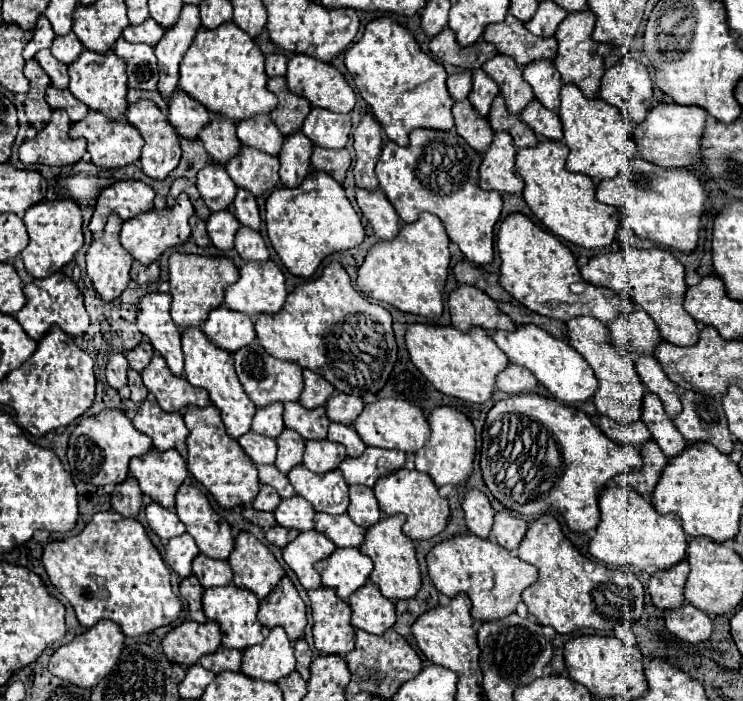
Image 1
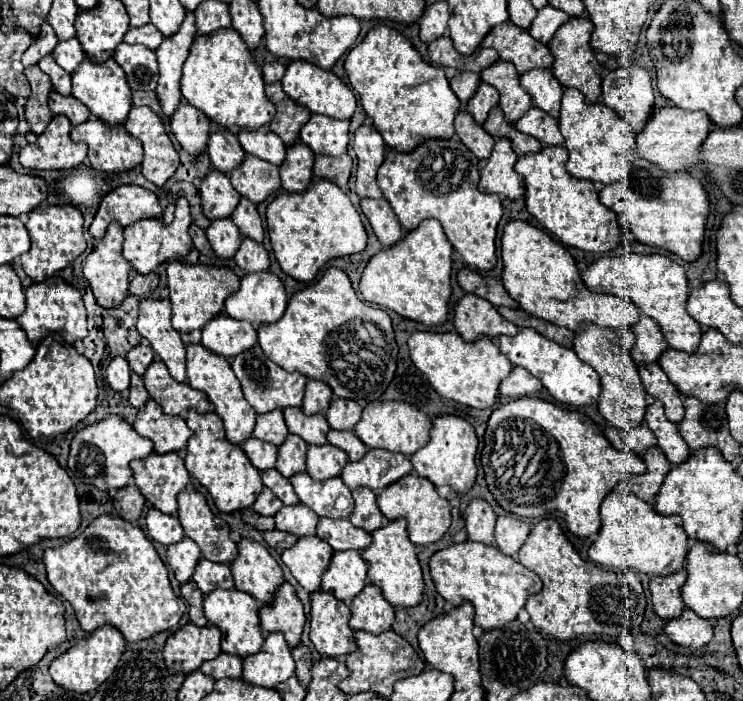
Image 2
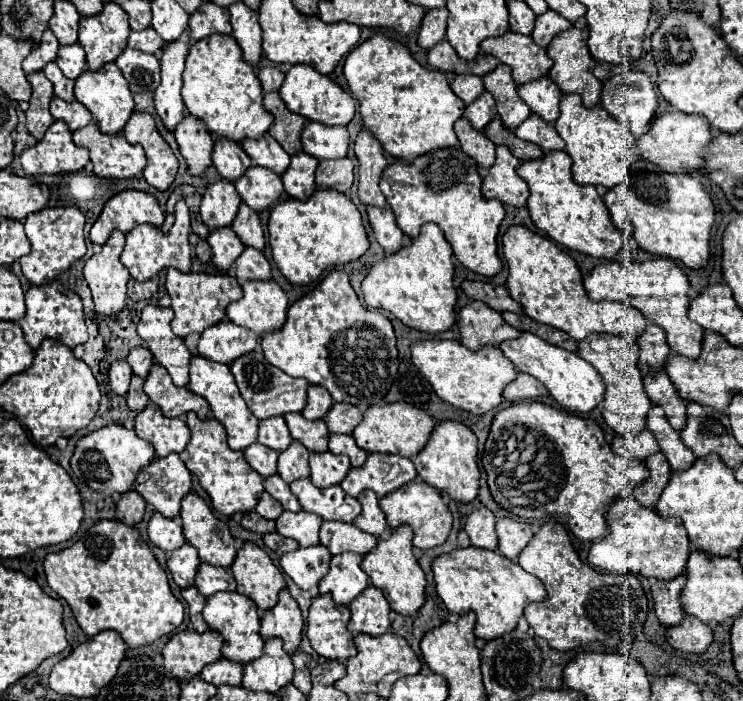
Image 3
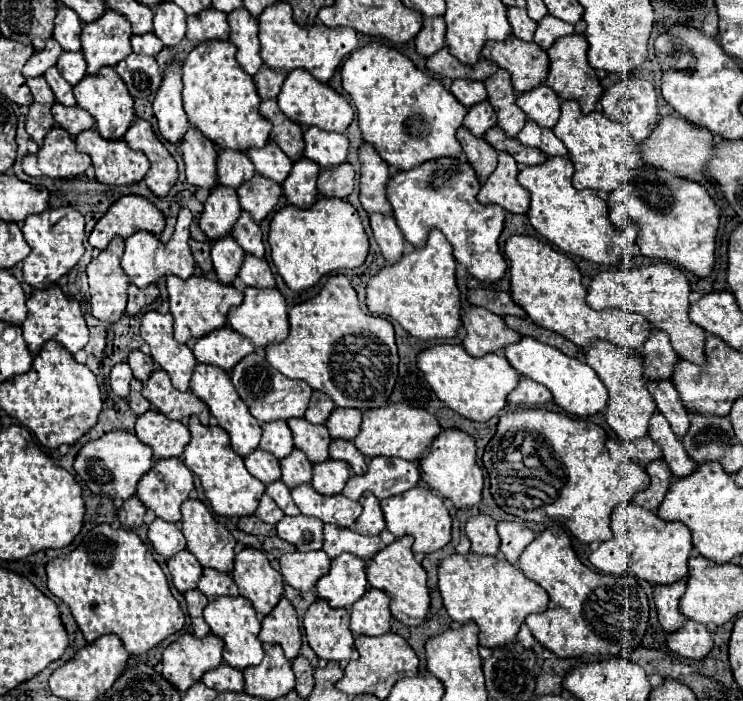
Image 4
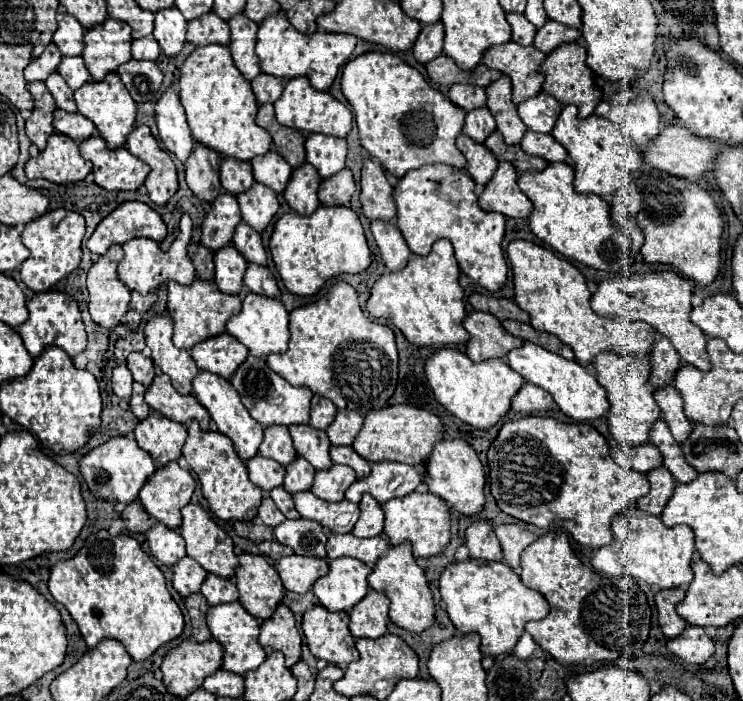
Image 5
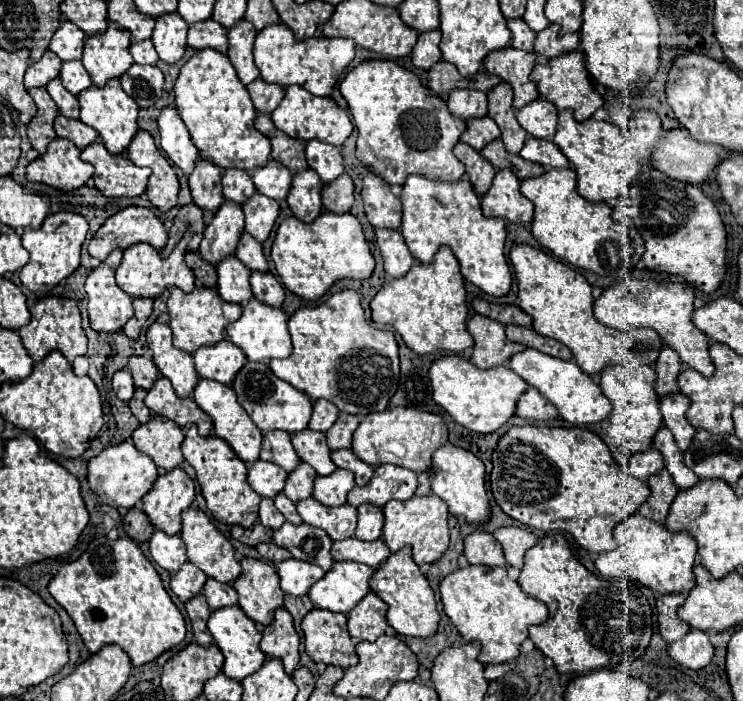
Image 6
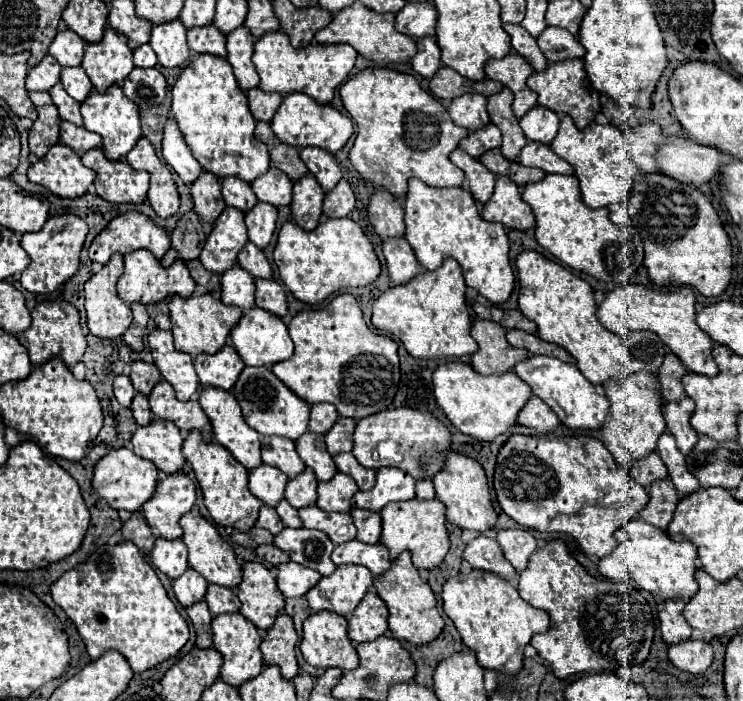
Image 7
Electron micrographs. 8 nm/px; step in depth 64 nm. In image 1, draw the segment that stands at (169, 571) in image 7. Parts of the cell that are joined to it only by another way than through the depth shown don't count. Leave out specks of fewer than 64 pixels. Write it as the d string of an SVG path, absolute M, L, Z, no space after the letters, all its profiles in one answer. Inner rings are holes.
M156 502L146 506L146 520L148 520L148 526L152 528L152 532L160 540L170 540L170 538L176 538L176 536L186 532L186 528L180 522L180 518L176 516L176 512L162 508Z

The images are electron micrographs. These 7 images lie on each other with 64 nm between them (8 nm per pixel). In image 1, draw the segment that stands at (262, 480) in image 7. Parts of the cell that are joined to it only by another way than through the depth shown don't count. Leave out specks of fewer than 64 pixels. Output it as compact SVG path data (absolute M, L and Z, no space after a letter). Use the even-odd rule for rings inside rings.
M248 432L244 436L238 438L240 446L244 448L244 452L252 458L254 464L274 464L276 460L276 442L268 436L260 436L260 434L254 434L254 432Z

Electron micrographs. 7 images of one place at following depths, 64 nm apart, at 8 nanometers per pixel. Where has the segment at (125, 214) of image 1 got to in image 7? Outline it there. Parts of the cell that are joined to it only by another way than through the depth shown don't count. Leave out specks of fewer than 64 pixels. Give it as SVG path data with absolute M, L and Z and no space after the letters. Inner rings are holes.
M126 212L118 218L114 218L102 232L100 236L96 236L96 240L92 240L90 248L88 248L88 256L92 262L98 262L98 264L108 264L110 256L120 252L122 256L134 252L134 250L148 250L152 252L152 256L156 260L162 260L162 256L168 252L170 248L170 238L166 234L166 230L158 228L148 216L140 214L140 212Z

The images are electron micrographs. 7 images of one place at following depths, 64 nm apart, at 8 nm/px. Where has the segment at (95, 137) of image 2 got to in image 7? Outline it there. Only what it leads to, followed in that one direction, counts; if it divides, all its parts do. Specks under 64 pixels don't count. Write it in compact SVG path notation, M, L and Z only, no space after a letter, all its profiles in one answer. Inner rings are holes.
M92 148L82 154L84 166L96 172L96 194L108 202L142 204L148 194L148 172L132 170L126 162L110 162L102 148Z

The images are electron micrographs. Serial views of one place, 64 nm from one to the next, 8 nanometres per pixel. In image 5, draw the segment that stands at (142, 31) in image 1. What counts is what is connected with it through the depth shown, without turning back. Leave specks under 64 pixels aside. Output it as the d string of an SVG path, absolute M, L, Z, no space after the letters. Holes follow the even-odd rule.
M152 36L140 38L132 42L132 58L136 60L156 60L160 56L160 48Z

